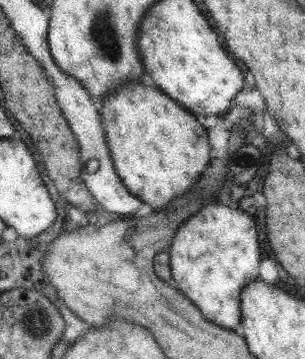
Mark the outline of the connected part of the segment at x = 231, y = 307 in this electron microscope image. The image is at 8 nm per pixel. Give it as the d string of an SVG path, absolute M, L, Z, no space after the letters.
M218 200L207 201L195 216L189 217L166 249L170 275L176 289L186 295L215 326L233 332L242 324L242 292L247 281L257 279L259 246L257 230L249 214L233 210Z

